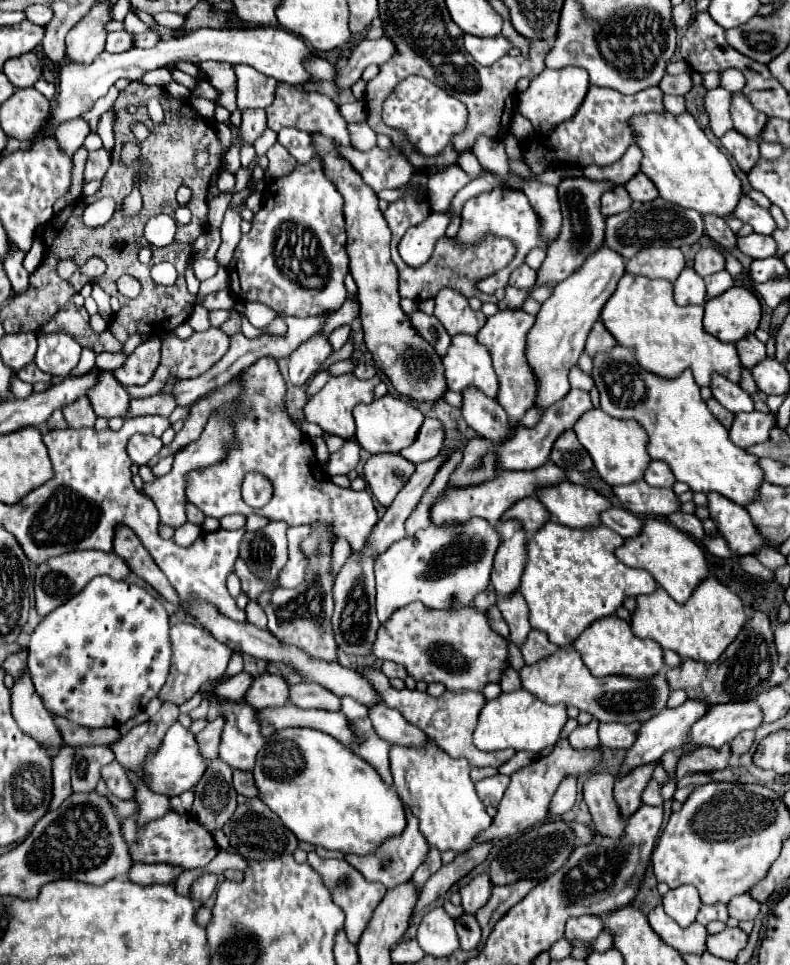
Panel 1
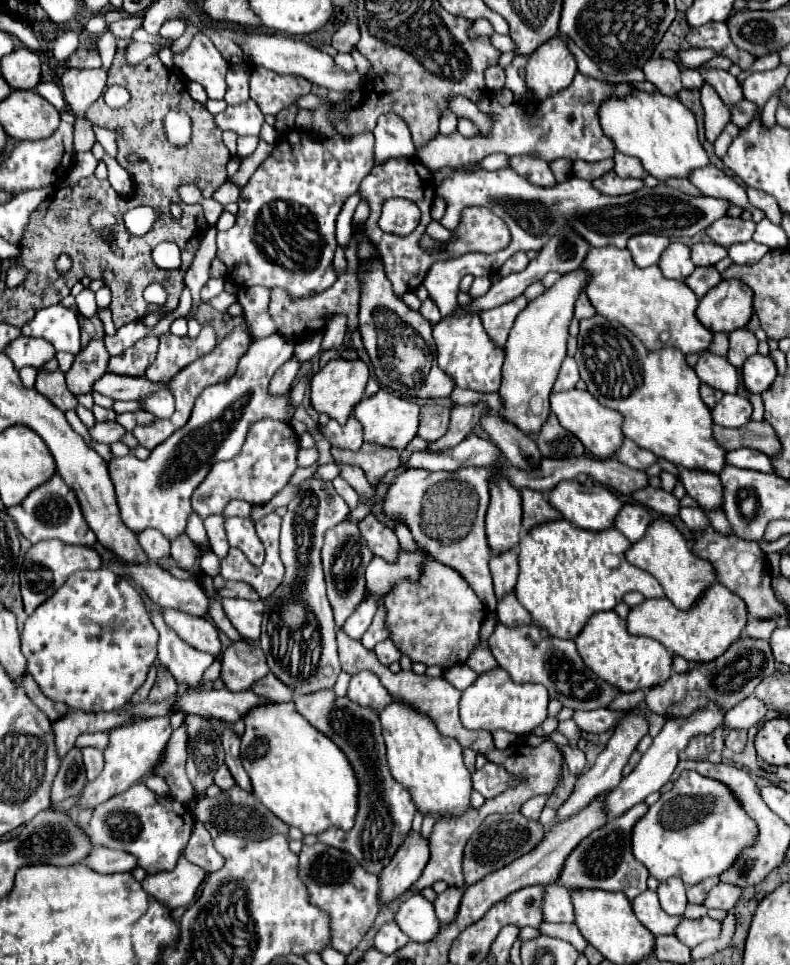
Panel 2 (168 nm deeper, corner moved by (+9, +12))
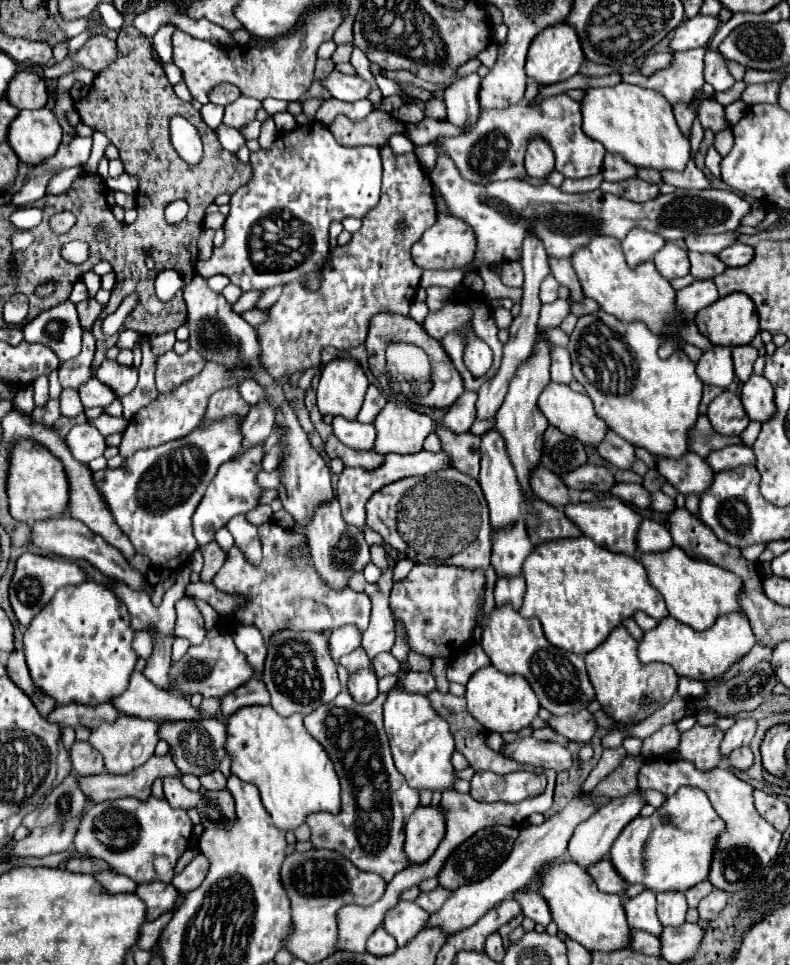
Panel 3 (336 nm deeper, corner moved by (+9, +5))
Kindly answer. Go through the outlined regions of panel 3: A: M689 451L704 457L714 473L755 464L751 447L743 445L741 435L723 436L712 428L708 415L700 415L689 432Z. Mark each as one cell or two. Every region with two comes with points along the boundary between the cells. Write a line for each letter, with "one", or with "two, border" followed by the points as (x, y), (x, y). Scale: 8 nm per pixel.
A: two, border (742, 444), (726, 445), (712, 451), (705, 458)

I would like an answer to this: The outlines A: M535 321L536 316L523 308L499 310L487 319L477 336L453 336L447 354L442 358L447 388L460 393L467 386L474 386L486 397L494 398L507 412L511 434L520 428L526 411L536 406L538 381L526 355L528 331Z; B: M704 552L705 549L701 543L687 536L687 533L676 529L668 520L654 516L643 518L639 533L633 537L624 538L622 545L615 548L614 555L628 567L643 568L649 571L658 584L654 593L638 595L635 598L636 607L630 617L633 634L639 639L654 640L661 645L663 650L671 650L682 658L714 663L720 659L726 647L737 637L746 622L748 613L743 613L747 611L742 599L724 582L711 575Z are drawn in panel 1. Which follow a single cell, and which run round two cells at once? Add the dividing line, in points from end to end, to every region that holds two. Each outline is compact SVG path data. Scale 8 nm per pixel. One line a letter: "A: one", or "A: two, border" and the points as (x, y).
A: two, border (476, 336), (475, 339), (489, 354), (496, 375), (497, 391), (494, 398)
B: two, border (710, 575), (682, 603), (679, 603), (658, 586)

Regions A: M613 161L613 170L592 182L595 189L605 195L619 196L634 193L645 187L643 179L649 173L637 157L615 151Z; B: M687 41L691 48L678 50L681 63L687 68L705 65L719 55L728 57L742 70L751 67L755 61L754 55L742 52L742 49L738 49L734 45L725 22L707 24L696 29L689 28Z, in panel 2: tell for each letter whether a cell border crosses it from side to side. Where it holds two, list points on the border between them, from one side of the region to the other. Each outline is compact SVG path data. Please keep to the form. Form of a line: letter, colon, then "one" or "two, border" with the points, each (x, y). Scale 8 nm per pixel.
A: two, border (613, 169), (619, 176), (642, 179)
B: two, border (691, 48), (693, 46), (711, 47), (719, 54)

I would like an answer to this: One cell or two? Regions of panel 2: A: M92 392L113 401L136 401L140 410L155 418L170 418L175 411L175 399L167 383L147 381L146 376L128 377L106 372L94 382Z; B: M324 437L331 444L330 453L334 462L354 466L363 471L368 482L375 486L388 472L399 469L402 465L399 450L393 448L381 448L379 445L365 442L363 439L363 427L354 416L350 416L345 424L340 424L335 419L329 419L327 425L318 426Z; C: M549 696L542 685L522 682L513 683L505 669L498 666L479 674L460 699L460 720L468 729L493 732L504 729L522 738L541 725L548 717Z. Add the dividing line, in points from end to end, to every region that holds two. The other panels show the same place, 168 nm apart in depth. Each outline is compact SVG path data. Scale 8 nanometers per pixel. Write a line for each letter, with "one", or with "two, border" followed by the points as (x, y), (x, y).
A: two, border (166, 388), (156, 389), (136, 401)
B: two, border (365, 442), (355, 450), (341, 448), (337, 445), (331, 446)
C: one

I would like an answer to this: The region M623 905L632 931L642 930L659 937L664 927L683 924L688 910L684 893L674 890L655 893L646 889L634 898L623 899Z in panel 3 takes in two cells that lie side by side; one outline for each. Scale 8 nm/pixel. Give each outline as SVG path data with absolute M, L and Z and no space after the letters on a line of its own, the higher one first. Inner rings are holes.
M646 889L634 898L623 899L625 916L632 931L642 930L654 936L661 936L664 930L657 915L657 893Z
M669 890L657 893L657 915L664 927L677 927L684 923L688 910L684 893Z

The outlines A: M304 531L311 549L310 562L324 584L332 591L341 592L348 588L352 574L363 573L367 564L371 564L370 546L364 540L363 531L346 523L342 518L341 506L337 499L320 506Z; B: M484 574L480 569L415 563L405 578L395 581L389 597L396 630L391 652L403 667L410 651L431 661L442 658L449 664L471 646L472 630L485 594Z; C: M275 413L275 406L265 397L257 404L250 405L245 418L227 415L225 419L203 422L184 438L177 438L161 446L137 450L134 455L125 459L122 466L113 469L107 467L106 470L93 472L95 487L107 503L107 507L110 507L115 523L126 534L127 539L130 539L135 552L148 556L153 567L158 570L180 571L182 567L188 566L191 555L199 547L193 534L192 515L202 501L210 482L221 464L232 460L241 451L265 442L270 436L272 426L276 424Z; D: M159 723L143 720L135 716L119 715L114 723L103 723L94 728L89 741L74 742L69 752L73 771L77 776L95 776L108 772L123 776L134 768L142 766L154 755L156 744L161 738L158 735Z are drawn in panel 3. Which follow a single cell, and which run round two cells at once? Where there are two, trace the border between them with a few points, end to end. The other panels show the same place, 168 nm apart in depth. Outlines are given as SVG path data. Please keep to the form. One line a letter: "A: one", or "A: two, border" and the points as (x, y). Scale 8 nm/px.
A: one
B: two, border (395, 621), (402, 628), (405, 642), (411, 650)
C: two, border (243, 418), (240, 426), (242, 450)
D: two, border (89, 741), (102, 756), (105, 770)

